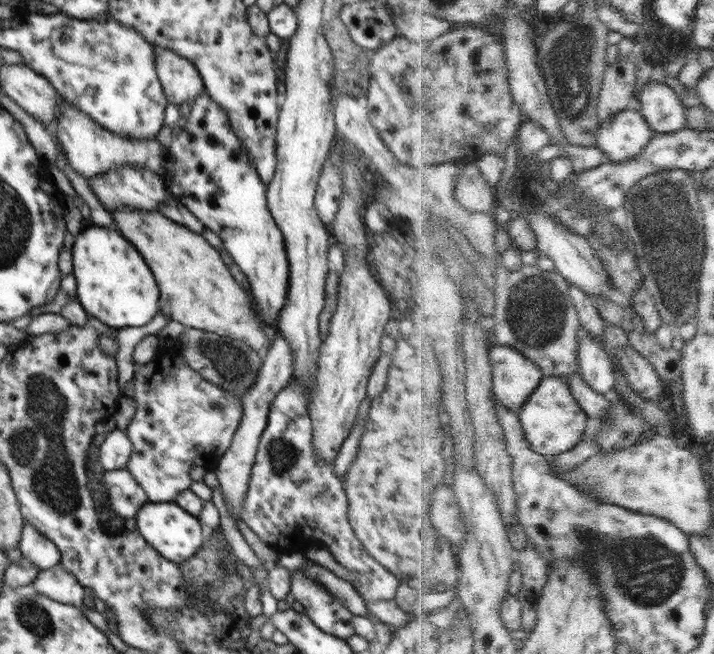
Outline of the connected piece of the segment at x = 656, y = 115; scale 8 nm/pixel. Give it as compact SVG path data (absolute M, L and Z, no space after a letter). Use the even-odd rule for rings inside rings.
M650 81L639 93L637 106L656 133L669 133L689 127L689 106L667 82Z

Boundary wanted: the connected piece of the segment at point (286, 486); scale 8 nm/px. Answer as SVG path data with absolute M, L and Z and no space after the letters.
M296 380L272 400L240 519L279 554L304 553L309 546L322 546L356 574L354 587L365 600L394 599L401 580L370 556L355 535L347 517L343 482L336 477L333 464L321 460L312 446L313 426L306 404L307 398Z

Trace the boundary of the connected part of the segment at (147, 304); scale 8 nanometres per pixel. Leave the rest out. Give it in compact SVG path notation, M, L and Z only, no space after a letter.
M88 226L76 235L71 253L77 282L75 297L89 316L111 329L120 330L128 326L144 326L160 310L160 291L151 268L118 230Z

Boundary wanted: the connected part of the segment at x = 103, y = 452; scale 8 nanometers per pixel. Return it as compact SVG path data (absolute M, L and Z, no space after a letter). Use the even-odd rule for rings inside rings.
M115 429L106 432L106 438L98 450L102 468L106 470L122 469L127 466L133 444L125 431Z

